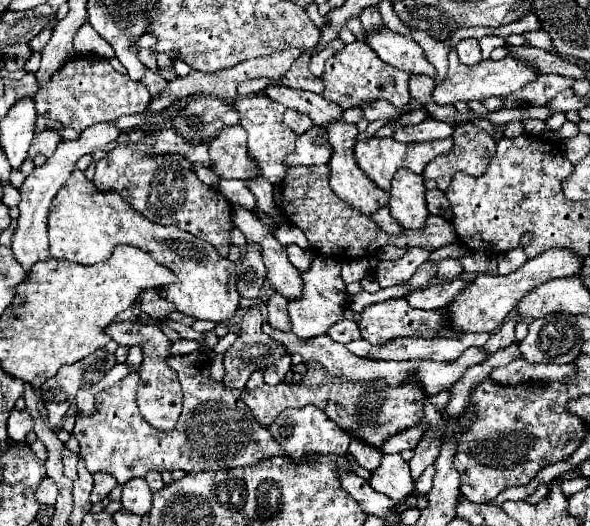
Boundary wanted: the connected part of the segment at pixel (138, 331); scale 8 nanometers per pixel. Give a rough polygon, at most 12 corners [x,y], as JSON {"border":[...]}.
{"border":[[113,323],[119,345],[141,345],[137,405],[167,431],[181,413],[181,387],[165,363],[171,341],[159,325]]}

